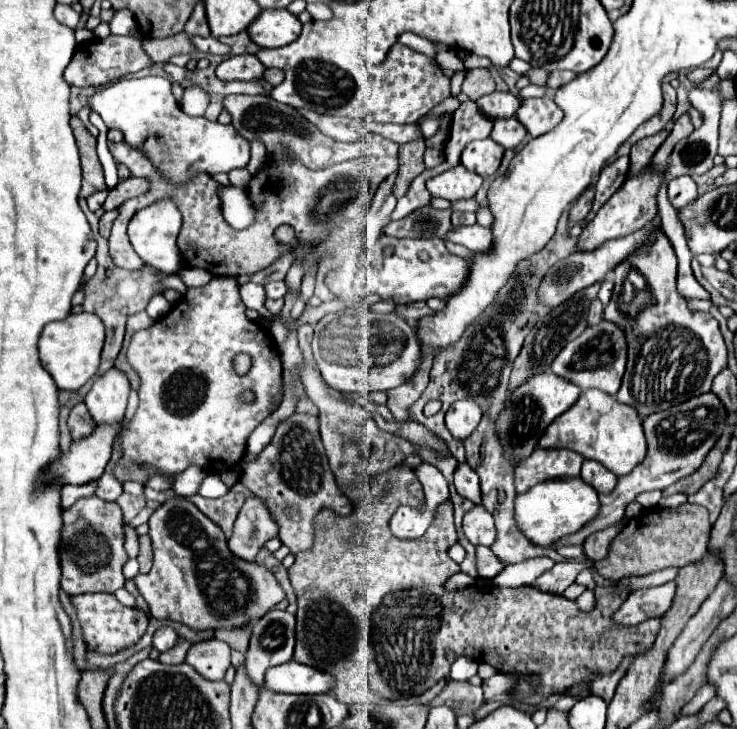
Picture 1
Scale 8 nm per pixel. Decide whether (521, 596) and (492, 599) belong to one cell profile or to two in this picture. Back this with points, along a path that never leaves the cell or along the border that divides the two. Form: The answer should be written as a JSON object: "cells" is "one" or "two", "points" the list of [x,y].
{"cells":"one","points":[[504,605]]}

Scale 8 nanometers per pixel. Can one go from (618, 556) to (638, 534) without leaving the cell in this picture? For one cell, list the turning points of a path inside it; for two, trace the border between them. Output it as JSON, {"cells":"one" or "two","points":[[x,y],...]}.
{"cells":"one","points":[[632,548]]}

